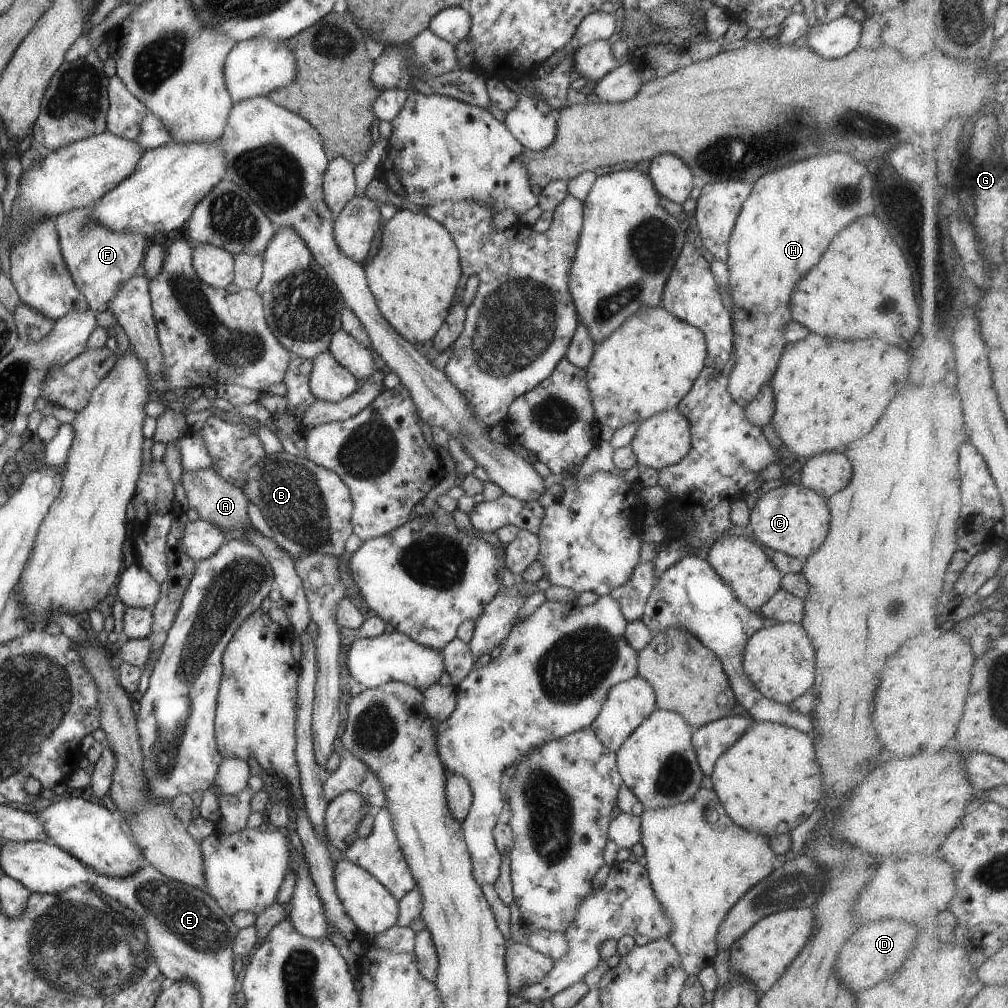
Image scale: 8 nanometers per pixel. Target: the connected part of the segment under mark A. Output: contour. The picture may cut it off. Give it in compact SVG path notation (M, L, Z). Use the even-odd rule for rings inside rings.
M212 468L199 469L196 471L184 471L182 474L182 485L186 491L186 498L190 509L198 512L199 519L211 523L214 527L219 527L233 538L246 538L245 531L254 529L248 516L248 504L250 500L244 494L242 488L233 486L225 482Z

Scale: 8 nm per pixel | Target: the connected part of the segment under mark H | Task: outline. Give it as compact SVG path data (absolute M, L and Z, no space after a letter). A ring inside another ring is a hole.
M826 154L810 160L800 160L790 166L782 166L776 172L764 174L753 183L752 192L742 205L729 240L727 266L730 280L730 295L734 310L731 321L736 333L734 352L736 362L729 376L728 392L745 407L760 392L764 383L769 383L784 352L785 342L782 330L792 321L790 298L796 282L820 262L832 238L850 222L860 216L874 214L872 188L874 178L864 164L856 162L850 154Z

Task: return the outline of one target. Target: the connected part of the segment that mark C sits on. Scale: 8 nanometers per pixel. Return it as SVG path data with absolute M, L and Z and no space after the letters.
M789 484L762 493L751 510L749 529L763 546L802 561L820 549L829 532L831 512L822 495L805 488Z

